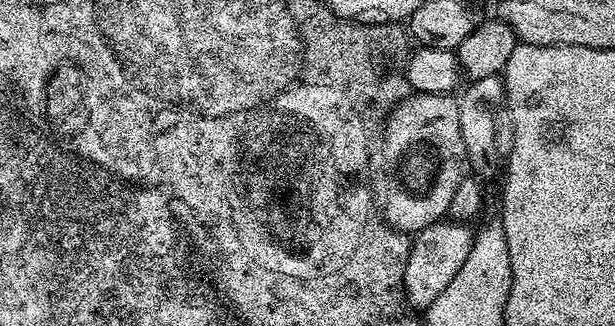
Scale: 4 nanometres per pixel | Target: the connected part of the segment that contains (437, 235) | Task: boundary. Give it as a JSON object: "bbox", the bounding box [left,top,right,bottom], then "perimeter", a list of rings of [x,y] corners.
{"bbox":[403,218,475,309],"perimeter":[[[445,218],[427,226],[412,237],[407,266],[403,270],[403,282],[405,283],[405,299],[414,309],[429,308],[467,262],[475,235],[474,229],[469,229],[469,227],[468,223],[454,222],[452,219]]]}

